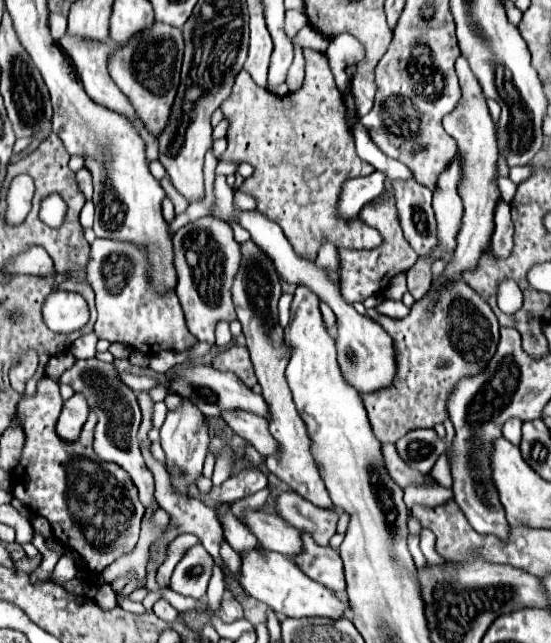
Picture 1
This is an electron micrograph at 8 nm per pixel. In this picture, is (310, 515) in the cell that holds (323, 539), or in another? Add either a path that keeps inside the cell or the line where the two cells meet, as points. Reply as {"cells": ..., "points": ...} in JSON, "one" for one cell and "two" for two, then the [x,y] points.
{"cells":"one","points":[[320,528]]}

